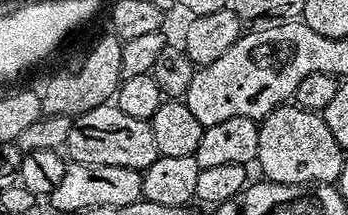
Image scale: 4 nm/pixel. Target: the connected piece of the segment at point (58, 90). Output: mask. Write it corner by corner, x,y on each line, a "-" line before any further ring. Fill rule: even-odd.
114,35
103,37
87,53
83,66
76,73
59,73
47,81
47,86
41,89
43,112
46,116
65,115
77,118
85,111
93,111
93,107
108,104
119,92
119,83
124,75
121,71
121,51
123,41

